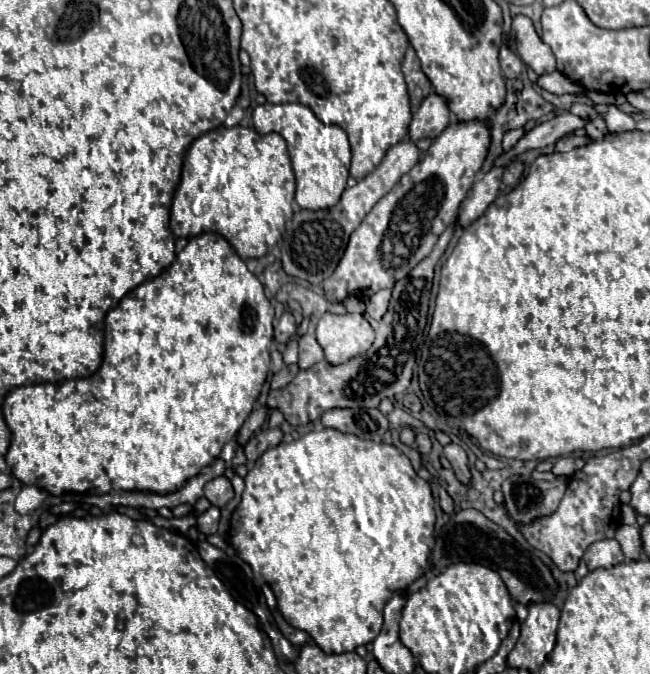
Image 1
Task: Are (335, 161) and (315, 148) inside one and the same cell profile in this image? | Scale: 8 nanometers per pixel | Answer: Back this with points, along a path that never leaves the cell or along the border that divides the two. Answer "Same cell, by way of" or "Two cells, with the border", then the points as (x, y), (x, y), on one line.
Same cell, by way of (322, 160)

